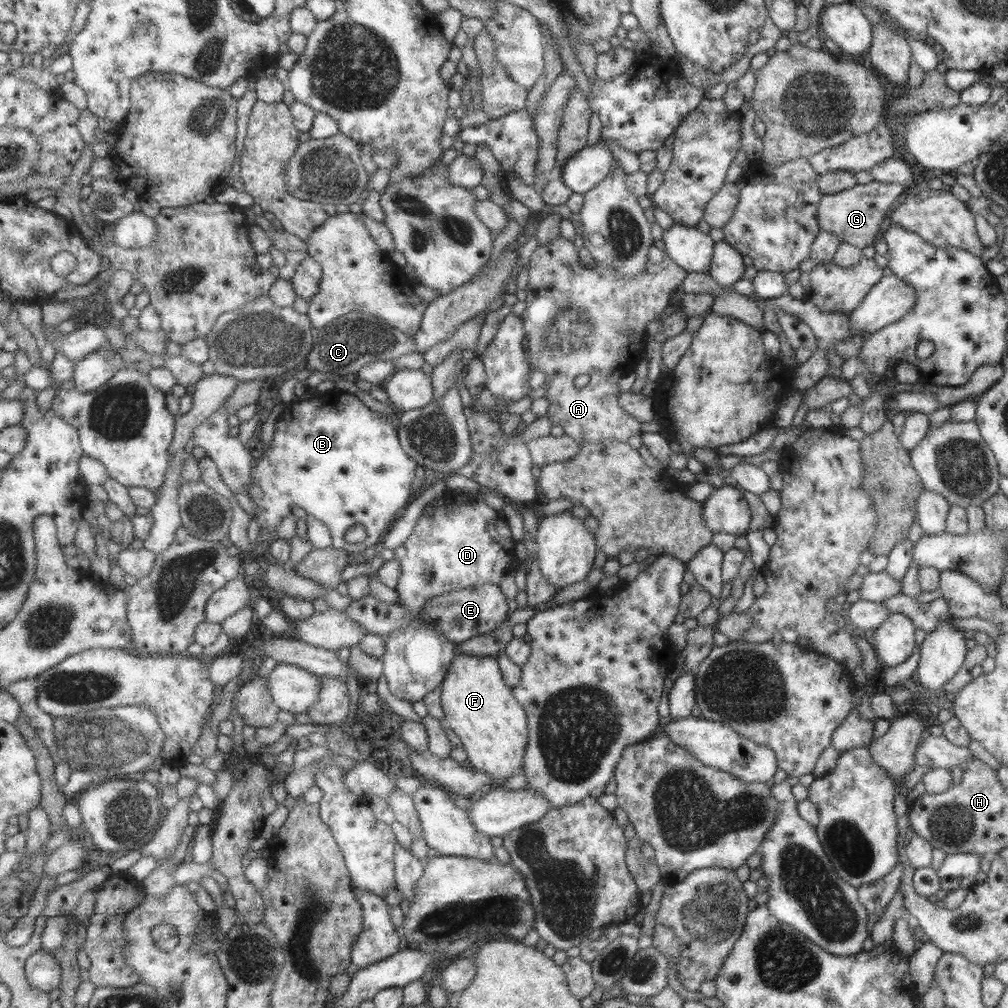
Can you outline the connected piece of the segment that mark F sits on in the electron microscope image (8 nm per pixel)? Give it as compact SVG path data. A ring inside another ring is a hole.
M461 653L440 687L444 722L462 738L470 766L490 774L492 787L500 788L515 772L523 770L530 741L528 711L505 680L500 662L496 656Z

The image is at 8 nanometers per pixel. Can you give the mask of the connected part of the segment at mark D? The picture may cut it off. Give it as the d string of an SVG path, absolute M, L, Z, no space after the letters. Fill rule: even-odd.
M479 488L478 491L460 491L460 490L449 490L445 489L441 497L434 499L429 504L427 504L422 510L422 515L420 516L418 522L415 525L414 532L406 539L406 541L399 545L393 550L388 556L396 558L402 566L403 574L401 575L399 584L396 586L397 592L399 593L398 604L404 606L406 610L410 610L413 613L414 610L421 614L428 602L431 602L436 596L445 594L455 590L463 590L465 588L472 588L473 586L478 586L481 584L487 584L491 582L493 584L501 584L501 578L503 574L507 574L513 568L513 558L515 558L515 538L513 538L513 532L511 532L511 524L507 522L502 511L497 511L495 508L491 508L481 494ZM426 572L430 572L432 575L431 580L425 579Z

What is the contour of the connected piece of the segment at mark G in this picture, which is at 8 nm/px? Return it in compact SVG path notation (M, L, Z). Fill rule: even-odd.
M872 179L867 184L857 184L833 194L822 194L817 203L816 219L820 230L830 232L839 242L847 242L857 248L873 244L885 227L892 207L907 188L900 184L887 184Z

